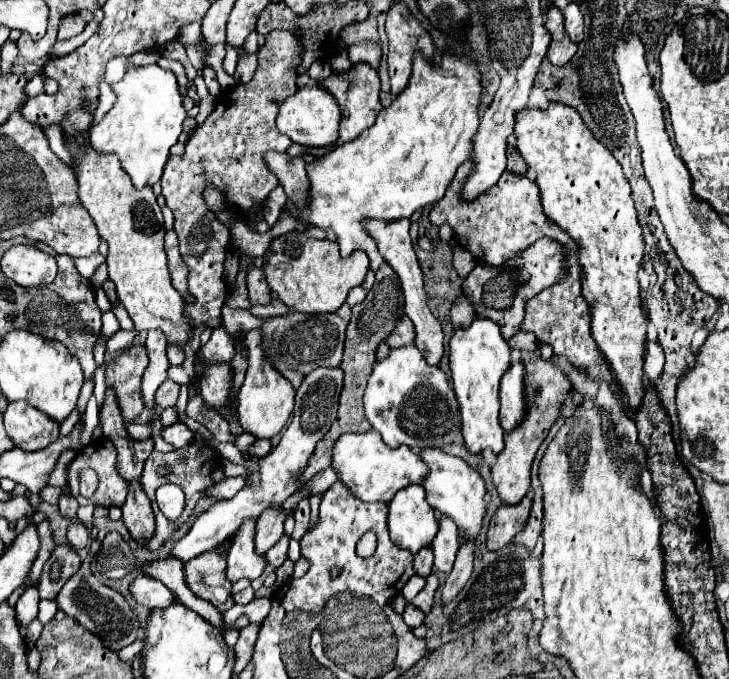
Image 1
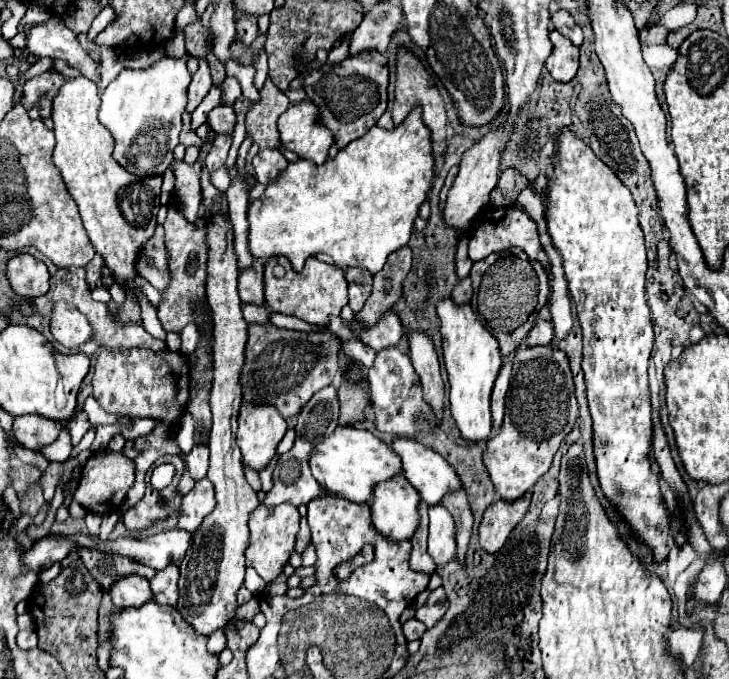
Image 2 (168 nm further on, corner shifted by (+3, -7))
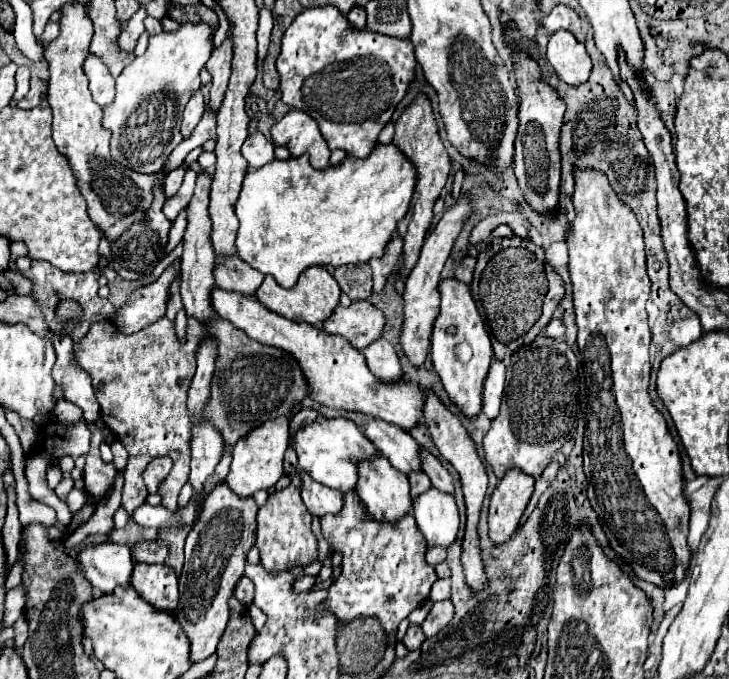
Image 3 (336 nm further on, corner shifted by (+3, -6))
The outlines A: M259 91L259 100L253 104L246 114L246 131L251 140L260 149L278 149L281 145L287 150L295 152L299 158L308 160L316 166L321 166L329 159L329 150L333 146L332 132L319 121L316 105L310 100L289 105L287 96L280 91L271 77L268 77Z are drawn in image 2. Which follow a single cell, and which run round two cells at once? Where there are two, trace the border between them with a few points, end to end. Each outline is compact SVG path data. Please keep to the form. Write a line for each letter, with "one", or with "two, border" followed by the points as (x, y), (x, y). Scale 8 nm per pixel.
A: two, border (289, 105), (276, 122), (280, 144)

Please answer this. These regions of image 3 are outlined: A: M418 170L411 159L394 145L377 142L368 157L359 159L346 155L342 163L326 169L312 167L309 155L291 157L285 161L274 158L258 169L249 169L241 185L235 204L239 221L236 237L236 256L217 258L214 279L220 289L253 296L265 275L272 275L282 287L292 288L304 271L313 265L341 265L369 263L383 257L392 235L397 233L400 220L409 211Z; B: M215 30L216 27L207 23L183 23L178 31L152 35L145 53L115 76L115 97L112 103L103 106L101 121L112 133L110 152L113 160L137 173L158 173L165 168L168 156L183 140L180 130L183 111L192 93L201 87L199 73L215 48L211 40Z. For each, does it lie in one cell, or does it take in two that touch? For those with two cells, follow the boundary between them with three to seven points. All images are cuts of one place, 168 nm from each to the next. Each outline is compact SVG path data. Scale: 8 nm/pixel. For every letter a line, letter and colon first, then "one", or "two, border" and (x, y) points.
A: two, border (236, 256), (239, 255), (250, 266), (259, 270), (264, 275)
B: one

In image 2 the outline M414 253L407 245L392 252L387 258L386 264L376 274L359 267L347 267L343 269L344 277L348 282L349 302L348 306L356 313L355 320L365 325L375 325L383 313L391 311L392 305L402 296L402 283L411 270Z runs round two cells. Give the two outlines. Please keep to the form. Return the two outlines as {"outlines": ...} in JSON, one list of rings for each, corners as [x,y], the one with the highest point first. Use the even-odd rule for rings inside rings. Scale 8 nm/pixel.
{"outlines":[[[[407,245],[388,256],[382,270],[373,274],[371,294],[362,310],[356,313],[357,322],[375,325],[383,313],[391,311],[392,305],[402,296],[402,283],[411,270],[413,257],[413,250]]],[[[347,267],[343,269],[343,273],[348,282],[349,302],[347,305],[358,313],[371,294],[373,275],[369,270],[359,267]]]]}

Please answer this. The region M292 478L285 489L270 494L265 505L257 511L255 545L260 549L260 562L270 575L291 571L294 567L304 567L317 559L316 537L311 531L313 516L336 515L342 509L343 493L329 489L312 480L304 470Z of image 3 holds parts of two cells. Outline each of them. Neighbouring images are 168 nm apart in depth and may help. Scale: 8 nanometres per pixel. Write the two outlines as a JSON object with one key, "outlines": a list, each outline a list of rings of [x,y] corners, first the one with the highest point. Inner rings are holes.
{"outlines":[[[[304,470],[296,474],[301,481],[300,494],[303,505],[308,508],[312,516],[336,515],[342,509],[343,493],[336,489],[329,489],[317,481],[312,480],[310,473]]],[[[295,475],[288,487],[270,494],[265,505],[257,511],[255,545],[260,549],[260,562],[270,575],[291,571],[294,567],[304,567],[317,559],[316,537],[311,531],[313,516],[303,505],[301,481]]]]}

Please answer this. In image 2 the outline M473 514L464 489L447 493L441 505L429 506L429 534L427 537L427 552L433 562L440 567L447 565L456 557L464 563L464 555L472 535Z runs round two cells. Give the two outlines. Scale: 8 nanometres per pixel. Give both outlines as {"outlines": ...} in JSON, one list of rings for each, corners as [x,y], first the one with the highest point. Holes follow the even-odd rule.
{"outlines":[[[[458,489],[453,493],[447,493],[443,497],[443,503],[453,516],[455,521],[457,555],[461,563],[464,563],[464,555],[470,543],[472,535],[473,514],[464,489]]],[[[444,505],[429,506],[427,552],[440,567],[457,555],[455,521]]]]}

